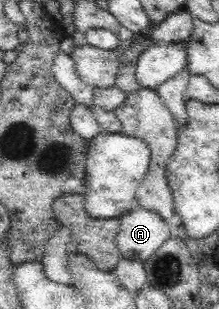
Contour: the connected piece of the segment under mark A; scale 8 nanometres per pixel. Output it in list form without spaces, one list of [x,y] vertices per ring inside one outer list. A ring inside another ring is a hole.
[[[138,206],[119,217],[120,226],[116,238],[116,247],[121,256],[128,260],[144,262],[152,253],[156,252],[163,242],[173,236],[175,231],[170,229],[159,212]]]

